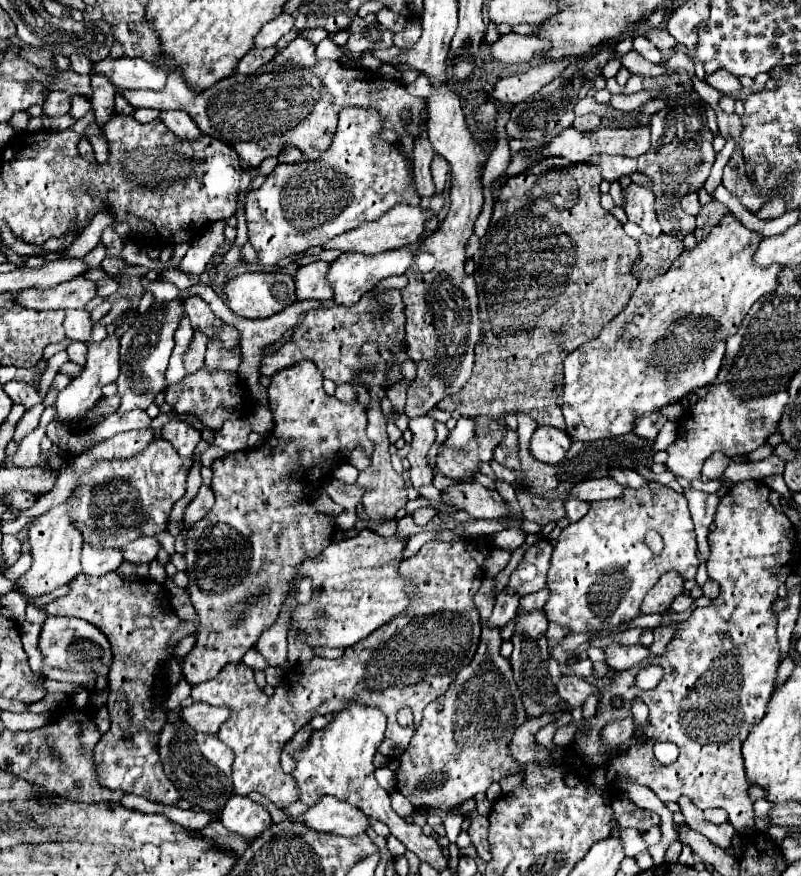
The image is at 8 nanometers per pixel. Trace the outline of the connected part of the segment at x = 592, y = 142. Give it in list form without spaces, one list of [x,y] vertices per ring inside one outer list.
[[[643,123],[641,127],[631,127],[631,129],[627,129],[627,127],[599,127],[595,131],[589,131],[589,133],[583,133],[583,131],[569,127],[569,129],[561,131],[557,137],[553,137],[547,143],[547,147],[541,151],[541,155],[537,155],[535,159],[547,157],[547,155],[559,155],[559,157],[565,157],[573,163],[579,163],[579,161],[583,161],[583,157],[589,157],[591,153],[615,153],[615,155],[639,157],[639,155],[649,153],[649,149],[651,149],[649,135],[651,135],[651,129],[647,123]]]

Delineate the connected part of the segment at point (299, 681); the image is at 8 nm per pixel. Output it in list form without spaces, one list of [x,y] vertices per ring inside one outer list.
[[[467,539],[425,543],[419,549],[419,553],[415,557],[403,561],[403,565],[399,569],[403,575],[411,577],[413,581],[419,581],[419,597],[415,597],[415,601],[411,601],[411,609],[407,609],[407,613],[403,613],[403,617],[395,617],[389,623],[381,625],[379,629],[375,629],[369,637],[365,637],[357,645],[345,647],[345,655],[341,659],[321,661],[319,657],[313,657],[309,661],[293,665],[293,671],[289,669],[283,683],[275,689],[273,697],[267,697],[265,693],[261,693],[261,689],[255,683],[251,667],[247,667],[241,661],[227,663],[219,671],[217,677],[213,677],[205,683],[193,685],[193,689],[191,689],[193,701],[205,701],[209,705],[227,705],[233,711],[229,721],[219,727],[217,737],[225,745],[229,745],[231,751],[235,753],[235,761],[233,761],[233,793],[235,795],[247,795],[249,791],[259,791],[267,799],[271,799],[279,809],[297,801],[295,779],[291,775],[285,775],[279,765],[279,755],[283,751],[283,745],[303,725],[307,725],[311,721],[311,717],[335,713],[335,711],[343,709],[343,705],[347,701],[359,701],[365,705],[379,707],[387,715],[385,741],[379,747],[379,753],[389,759],[397,759],[399,755],[403,755],[415,729],[403,729],[401,725],[397,725],[395,715],[397,715],[399,707],[403,707],[403,705],[413,707],[415,721],[421,721],[425,705],[447,691],[451,677],[455,677],[455,673],[459,669],[463,669],[463,665],[467,665],[467,661],[471,661],[471,657],[475,655],[475,649],[479,645],[479,633],[481,633],[479,619],[481,617],[479,617],[479,609],[473,603],[473,597],[479,591],[484,575],[482,568],[469,555],[467,545],[469,545]]]

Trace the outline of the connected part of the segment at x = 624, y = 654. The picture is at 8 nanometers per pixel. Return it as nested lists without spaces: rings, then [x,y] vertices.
[[[609,645],[605,647],[605,657],[607,657],[607,665],[615,671],[625,671],[631,669],[635,665],[641,665],[647,657],[651,655],[651,651],[643,645]]]

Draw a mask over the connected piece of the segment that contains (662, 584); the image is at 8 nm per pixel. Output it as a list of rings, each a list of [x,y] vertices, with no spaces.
[[[665,571],[663,577],[655,583],[651,593],[647,593],[643,601],[643,613],[661,613],[667,611],[671,601],[683,593],[683,583],[685,579],[675,571]]]

